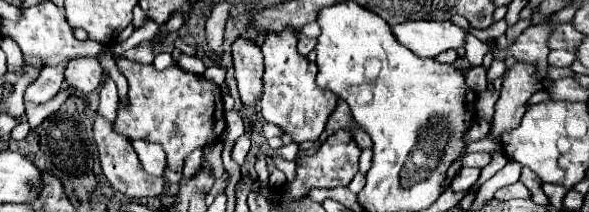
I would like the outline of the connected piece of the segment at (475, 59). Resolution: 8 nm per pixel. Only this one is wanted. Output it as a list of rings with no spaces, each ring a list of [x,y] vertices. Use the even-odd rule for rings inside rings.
[[[468,36],[466,38],[466,44],[464,44],[464,48],[466,48],[466,58],[468,58],[468,62],[472,64],[472,66],[480,66],[482,64],[482,56],[488,52],[488,44],[486,42],[478,42],[478,40],[474,38],[474,36]]]

